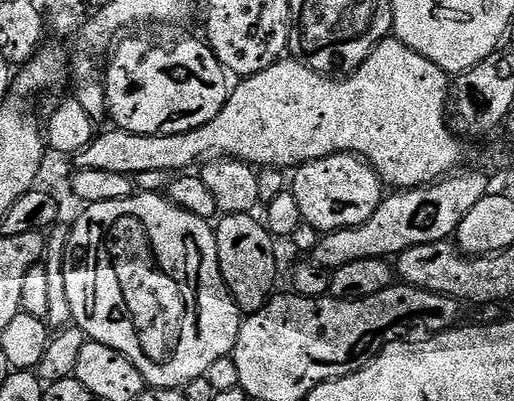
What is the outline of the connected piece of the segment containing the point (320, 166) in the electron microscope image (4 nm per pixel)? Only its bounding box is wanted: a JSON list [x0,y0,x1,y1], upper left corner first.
[291,152,383,234]

